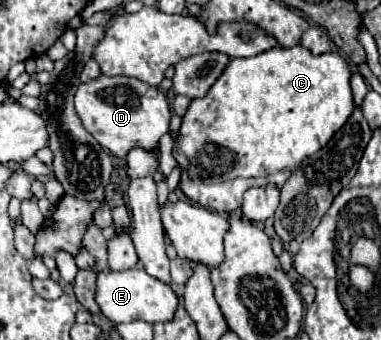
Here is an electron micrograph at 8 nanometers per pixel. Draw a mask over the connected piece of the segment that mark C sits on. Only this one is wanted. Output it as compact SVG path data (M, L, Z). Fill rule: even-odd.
M297 44L293 48L277 46L251 58L233 58L209 94L191 100L183 116L173 148L173 156L183 168L181 188L203 208L233 212L241 206L247 188L269 182L285 184L305 158L319 152L343 128L353 110L351 70L339 52L313 56L311 50ZM235 160L253 160L255 168L245 176L245 172L235 172Z

